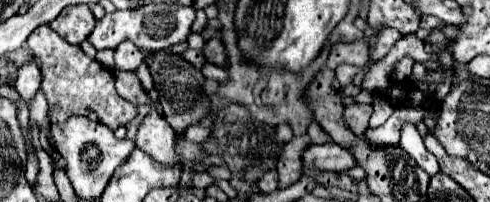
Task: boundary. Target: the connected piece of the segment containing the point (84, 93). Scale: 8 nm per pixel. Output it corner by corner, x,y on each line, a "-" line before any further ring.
47,24
37,26
37,30
33,30
33,34
29,36
27,44
31,48
31,54
37,58
43,70
41,90
45,92
47,102
49,102
51,122
65,122
69,114
87,114
89,110
95,110
99,114
99,120
107,124
111,130
115,130
117,126
127,124
137,114
137,106
123,100
115,92
113,72
109,72
97,60
87,58
81,46
65,42

